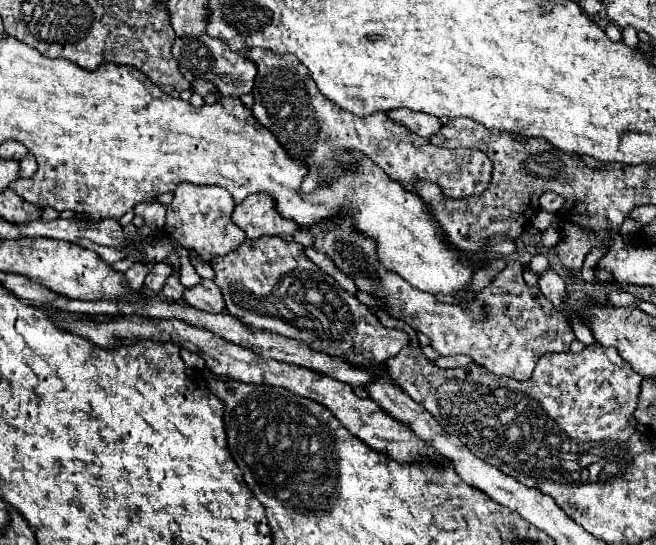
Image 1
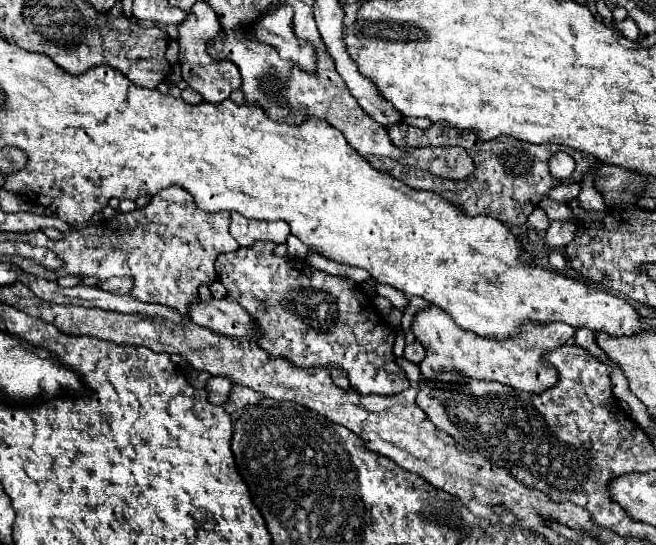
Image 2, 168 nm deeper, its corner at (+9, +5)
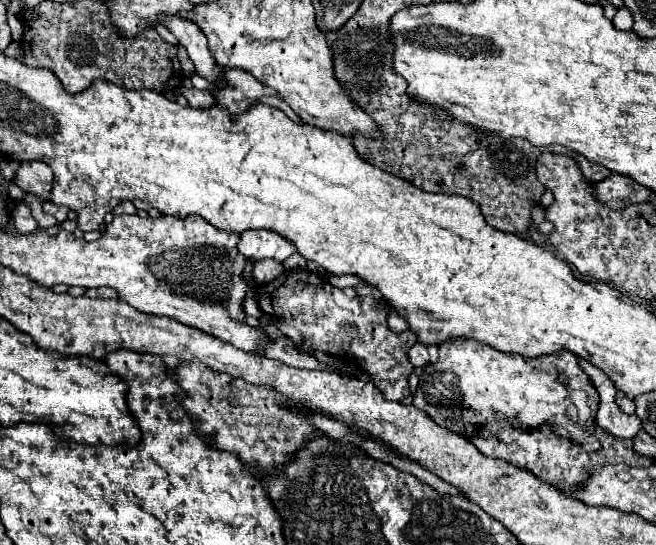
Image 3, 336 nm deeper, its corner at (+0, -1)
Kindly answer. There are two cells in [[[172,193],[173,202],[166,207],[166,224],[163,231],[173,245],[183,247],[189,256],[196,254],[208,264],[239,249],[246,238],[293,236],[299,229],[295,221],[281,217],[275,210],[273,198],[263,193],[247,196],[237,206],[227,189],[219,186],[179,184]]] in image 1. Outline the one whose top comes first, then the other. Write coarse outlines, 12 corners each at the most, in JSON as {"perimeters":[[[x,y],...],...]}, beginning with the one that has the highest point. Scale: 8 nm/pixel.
{"perimeters":[[[179,184],[166,207],[173,245],[205,263],[246,240],[219,186]],[[247,196],[232,220],[249,239],[293,236],[295,221],[281,217],[273,198]]]}

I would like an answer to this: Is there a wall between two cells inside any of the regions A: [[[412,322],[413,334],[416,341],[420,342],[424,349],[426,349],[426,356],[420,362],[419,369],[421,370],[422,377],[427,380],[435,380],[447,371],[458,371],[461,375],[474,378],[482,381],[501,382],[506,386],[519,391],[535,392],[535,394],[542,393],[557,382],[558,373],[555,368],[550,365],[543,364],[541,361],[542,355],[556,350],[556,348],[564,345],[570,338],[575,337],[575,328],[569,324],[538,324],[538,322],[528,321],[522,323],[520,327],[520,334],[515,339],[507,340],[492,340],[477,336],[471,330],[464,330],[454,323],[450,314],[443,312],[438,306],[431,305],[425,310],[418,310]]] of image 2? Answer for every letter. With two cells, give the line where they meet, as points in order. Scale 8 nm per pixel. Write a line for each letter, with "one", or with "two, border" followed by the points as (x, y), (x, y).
A: one

